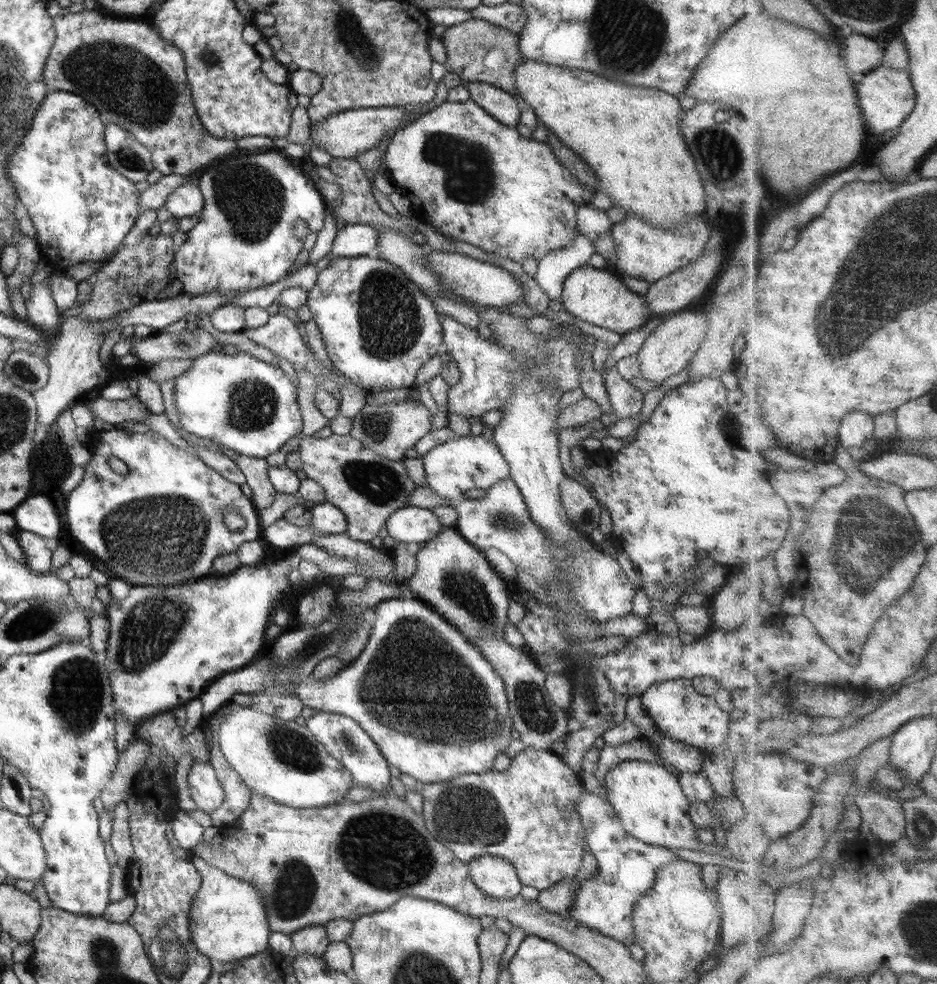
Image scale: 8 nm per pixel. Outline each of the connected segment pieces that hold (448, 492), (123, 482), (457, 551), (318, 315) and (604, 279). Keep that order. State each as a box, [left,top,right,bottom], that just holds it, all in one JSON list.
[[423,434,510,507],[66,426,262,585],[406,527,511,646],[307,255,443,397],[560,264,656,335]]

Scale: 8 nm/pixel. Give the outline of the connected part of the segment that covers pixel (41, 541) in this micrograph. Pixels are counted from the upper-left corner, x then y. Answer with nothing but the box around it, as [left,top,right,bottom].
[14,529,53,573]

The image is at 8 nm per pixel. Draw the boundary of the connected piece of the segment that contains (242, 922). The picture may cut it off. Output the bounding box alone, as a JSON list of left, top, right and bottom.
[190,858,271,962]

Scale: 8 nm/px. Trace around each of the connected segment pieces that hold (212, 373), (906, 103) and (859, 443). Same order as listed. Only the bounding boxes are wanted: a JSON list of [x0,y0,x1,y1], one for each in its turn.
[[174,351,303,459],[860,64,919,134],[841,412,875,448]]

